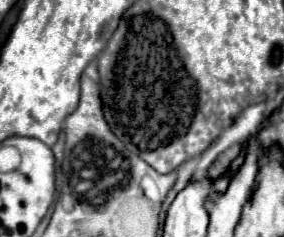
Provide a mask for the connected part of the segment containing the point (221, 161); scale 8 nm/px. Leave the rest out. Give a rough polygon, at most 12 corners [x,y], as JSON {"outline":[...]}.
{"outline":[[239,143],[215,159],[209,175],[219,177],[237,157]]}

